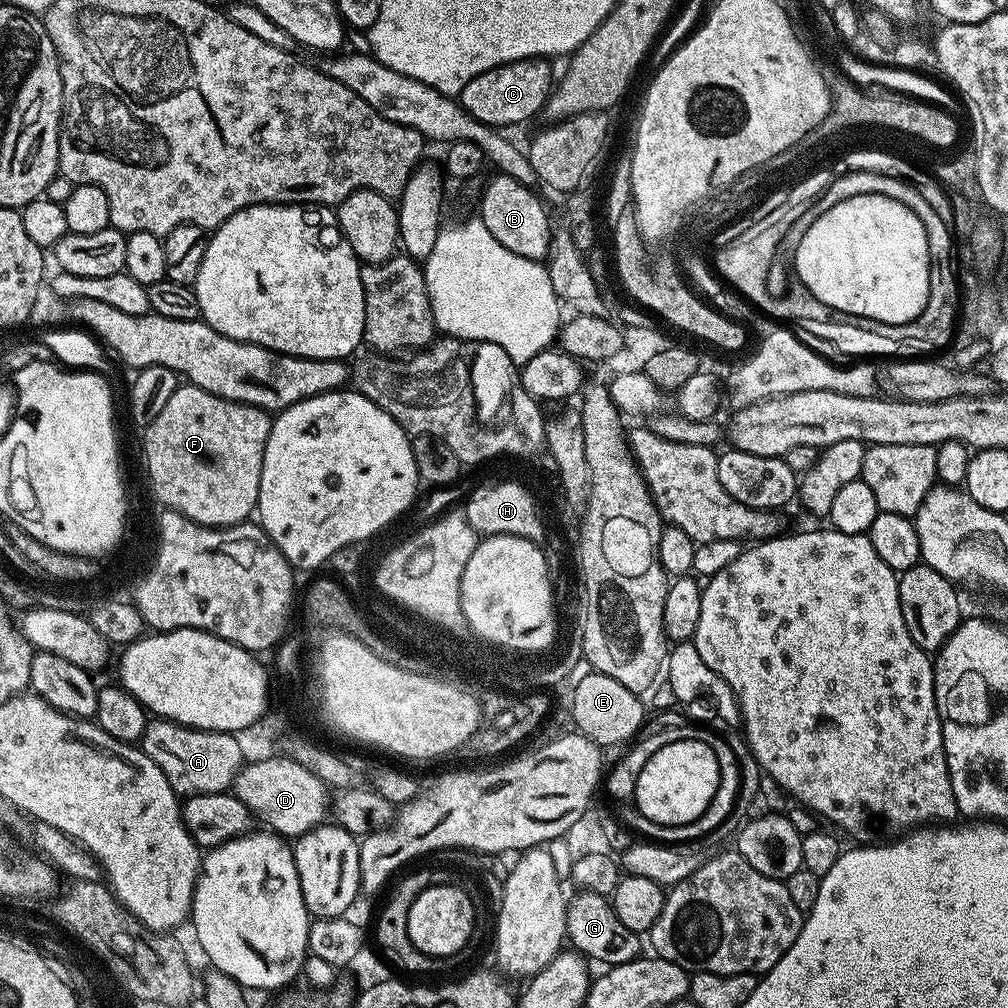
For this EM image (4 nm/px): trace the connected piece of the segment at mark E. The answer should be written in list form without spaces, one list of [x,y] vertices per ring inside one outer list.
[[[595,670],[572,685],[570,711],[579,735],[594,741],[604,750],[608,750],[611,744],[627,745],[637,735],[635,732],[644,724],[644,704],[640,701],[643,699],[637,693],[626,690],[622,682]]]

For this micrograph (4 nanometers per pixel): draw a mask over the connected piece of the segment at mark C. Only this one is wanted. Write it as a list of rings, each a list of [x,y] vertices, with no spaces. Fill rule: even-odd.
[[[547,59],[515,60],[494,70],[486,70],[486,74],[478,74],[478,78],[470,78],[470,82],[466,82],[460,91],[458,101],[464,111],[473,115],[478,122],[497,129],[508,123],[531,121],[533,115],[541,111],[551,73],[552,64]]]

